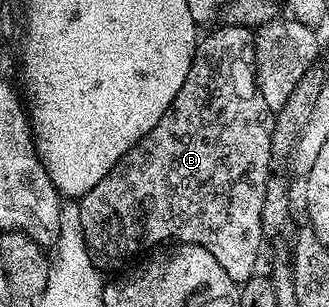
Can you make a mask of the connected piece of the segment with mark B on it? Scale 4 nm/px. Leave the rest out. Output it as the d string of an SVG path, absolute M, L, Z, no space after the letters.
M222 24L219 30L214 30L211 34L203 33L198 39L197 48L194 49L192 64L188 68L188 76L184 80L184 88L180 88L180 92L176 92L176 100L172 100L172 104L166 109L164 116L156 124L156 128L152 128L152 132L145 134L115 164L112 172L108 172L108 176L104 176L104 180L100 180L100 184L96 184L96 188L89 190L78 202L78 215L86 247L90 253L90 259L97 264L99 270L109 272L113 266L128 261L133 254L141 255L159 244L187 242L212 252L212 256L216 256L216 260L220 260L224 272L228 272L228 276L232 276L234 282L241 284L248 281L249 278L255 277L257 270L254 269L258 266L258 253L261 252L262 241L264 241L262 209L266 199L266 184L272 177L270 149L272 148L275 111L270 110L268 104L264 104L264 96L258 87L258 79L254 77L254 35L253 29L231 24Z

